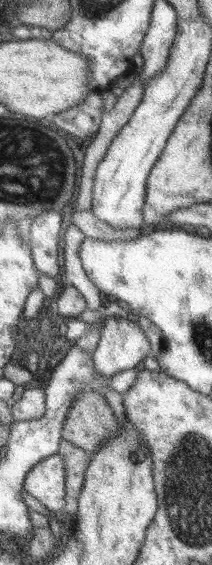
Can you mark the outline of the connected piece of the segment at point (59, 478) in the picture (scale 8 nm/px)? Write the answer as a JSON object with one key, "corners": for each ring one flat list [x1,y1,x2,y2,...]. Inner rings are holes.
{"corners":[[61,456,41,460,27,472,23,480,23,490,31,498,39,500,53,514,65,510,67,506,65,488,67,488,67,470,63,466]]}

